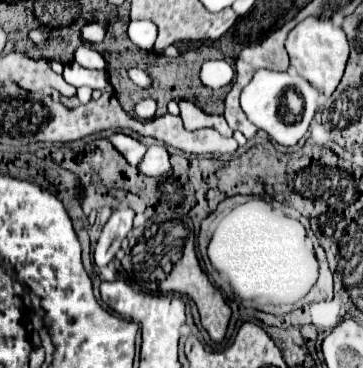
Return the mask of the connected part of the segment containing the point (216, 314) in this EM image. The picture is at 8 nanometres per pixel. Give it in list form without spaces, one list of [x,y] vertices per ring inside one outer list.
[[[188,236],[184,240],[184,246],[182,246],[182,256],[180,260],[176,260],[172,272],[160,282],[160,290],[162,292],[178,292],[178,294],[186,294],[190,296],[196,306],[198,306],[198,312],[202,316],[202,326],[204,330],[210,334],[210,338],[214,342],[222,342],[224,334],[226,334],[226,328],[228,328],[228,322],[230,322],[230,306],[226,304],[224,296],[220,290],[214,290],[214,284],[208,280],[208,276],[202,272],[200,264],[198,264],[198,258],[194,254],[194,238]]]

